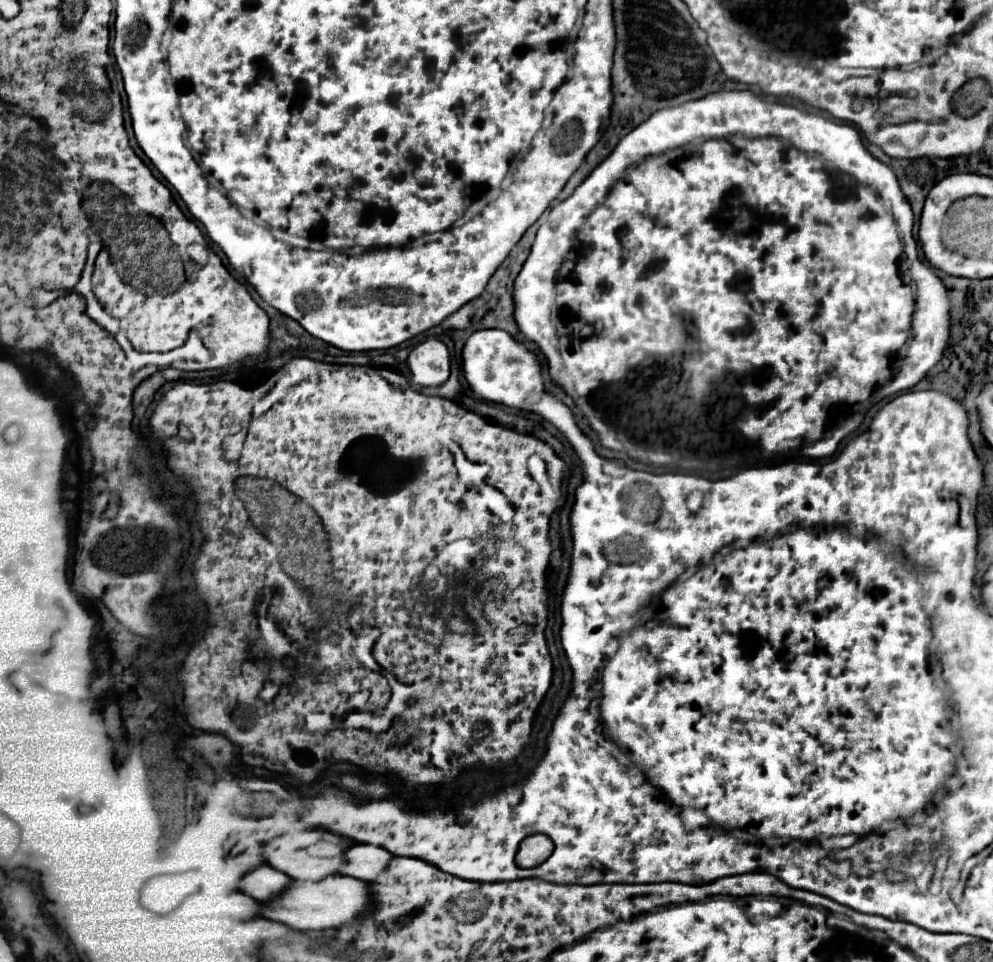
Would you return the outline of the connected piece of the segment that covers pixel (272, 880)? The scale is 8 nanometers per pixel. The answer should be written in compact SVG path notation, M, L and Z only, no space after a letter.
M263 864L255 870L251 870L243 878L241 892L249 894L257 902L271 902L275 900L293 880L287 874L281 874L279 870L273 870L269 864Z

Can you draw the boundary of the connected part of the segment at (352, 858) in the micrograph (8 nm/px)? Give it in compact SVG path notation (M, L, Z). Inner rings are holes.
M355 844L349 854L345 854L345 876L355 876L367 882L375 882L383 876L395 856L381 846Z

